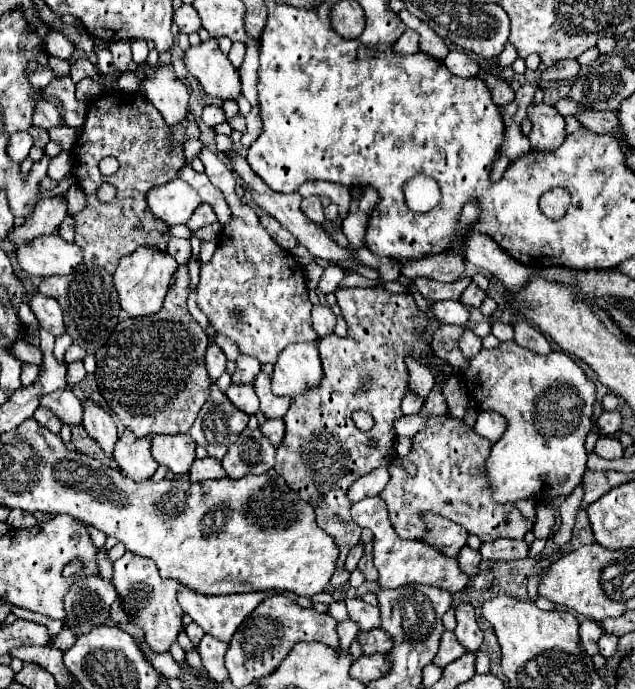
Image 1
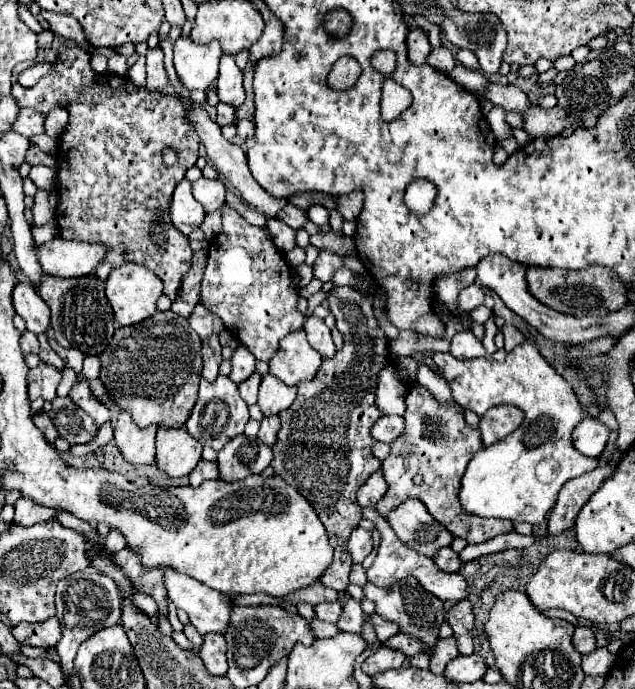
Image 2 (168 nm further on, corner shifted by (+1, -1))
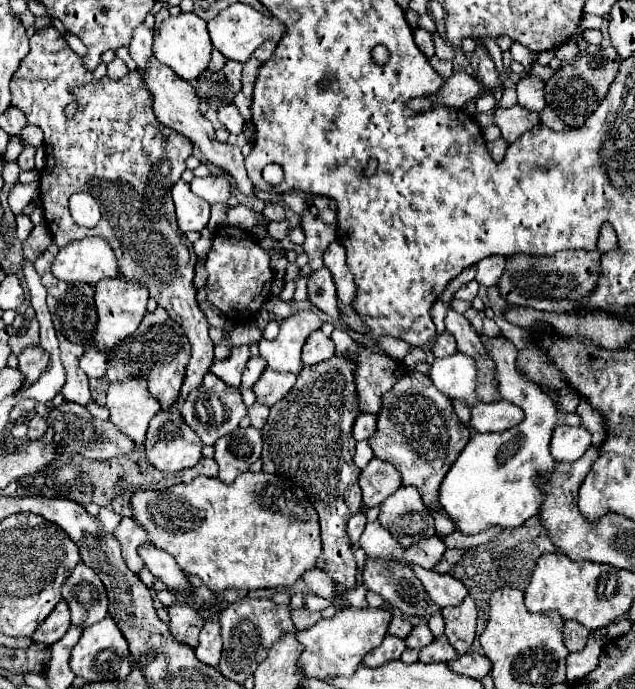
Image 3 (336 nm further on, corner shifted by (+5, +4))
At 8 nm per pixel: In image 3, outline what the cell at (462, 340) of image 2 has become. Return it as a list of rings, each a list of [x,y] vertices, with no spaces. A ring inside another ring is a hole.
[[[441,332],[437,338],[435,338],[435,344],[433,344],[433,356],[435,358],[445,358],[445,356],[451,356],[457,352],[457,344],[455,344],[455,336],[451,332]]]

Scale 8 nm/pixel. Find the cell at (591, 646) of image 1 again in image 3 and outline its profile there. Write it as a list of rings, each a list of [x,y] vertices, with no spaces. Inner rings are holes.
[[[565,622],[563,640],[569,652],[581,652],[587,642],[587,636],[589,636],[589,630],[583,628],[579,622]]]

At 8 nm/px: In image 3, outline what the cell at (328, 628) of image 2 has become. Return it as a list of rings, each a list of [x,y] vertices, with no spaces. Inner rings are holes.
[[[307,608],[291,610],[291,620],[293,620],[293,624],[295,624],[297,630],[305,630],[305,628],[313,626],[319,618],[321,618],[319,612],[311,612],[311,610],[307,610]]]

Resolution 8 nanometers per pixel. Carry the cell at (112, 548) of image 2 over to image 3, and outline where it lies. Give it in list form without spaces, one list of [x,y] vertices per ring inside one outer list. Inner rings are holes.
[[[101,508],[97,518],[99,518],[99,522],[103,524],[103,528],[105,528],[105,530],[109,530],[109,532],[113,532],[113,530],[117,528],[119,520],[121,520],[121,516],[119,516],[119,514],[115,514],[111,508]]]

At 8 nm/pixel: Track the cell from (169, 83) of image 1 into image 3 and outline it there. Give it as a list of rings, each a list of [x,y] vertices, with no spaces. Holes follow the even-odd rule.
[[[145,24],[137,26],[135,34],[129,42],[129,56],[137,62],[139,68],[143,68],[147,64],[147,60],[153,56],[151,42],[153,42],[153,32]]]

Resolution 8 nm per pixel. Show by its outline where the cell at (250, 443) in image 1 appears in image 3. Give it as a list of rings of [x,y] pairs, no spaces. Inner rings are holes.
[[[237,428],[215,442],[215,460],[219,464],[219,480],[229,484],[261,456],[261,432],[255,428]]]

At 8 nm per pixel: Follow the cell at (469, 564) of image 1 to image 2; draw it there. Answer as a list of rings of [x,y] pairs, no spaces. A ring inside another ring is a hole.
[[[445,547],[445,549],[437,551],[437,555],[435,555],[433,559],[435,559],[437,567],[439,567],[441,571],[447,571],[447,573],[451,573],[451,571],[457,573],[457,571],[463,567],[463,561],[461,561],[459,553],[455,553],[451,547]]]

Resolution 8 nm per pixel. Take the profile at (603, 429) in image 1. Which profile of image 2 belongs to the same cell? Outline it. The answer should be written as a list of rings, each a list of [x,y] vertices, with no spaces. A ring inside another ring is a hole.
[[[585,417],[573,431],[573,445],[587,457],[599,457],[607,445],[609,429],[595,417]]]

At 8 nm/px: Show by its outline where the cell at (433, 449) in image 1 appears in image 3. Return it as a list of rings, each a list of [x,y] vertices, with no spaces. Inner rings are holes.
[[[409,370],[383,394],[383,410],[379,410],[375,434],[367,442],[377,458],[391,462],[401,472],[403,486],[415,486],[425,506],[439,508],[439,484],[469,442],[469,428],[457,418],[451,400],[435,388],[427,374]]]

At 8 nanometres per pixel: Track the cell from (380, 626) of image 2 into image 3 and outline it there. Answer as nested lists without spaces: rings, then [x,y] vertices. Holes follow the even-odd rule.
[[[395,616],[393,620],[391,620],[391,624],[389,624],[389,634],[393,634],[393,636],[397,636],[397,638],[407,638],[407,634],[413,630],[413,626],[411,626],[411,622],[407,622],[407,620],[403,620],[403,618],[399,618],[399,616]]]

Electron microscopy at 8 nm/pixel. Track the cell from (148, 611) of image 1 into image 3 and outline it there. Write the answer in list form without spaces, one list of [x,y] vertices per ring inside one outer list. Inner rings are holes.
[[[125,516],[121,518],[119,526],[115,528],[115,538],[119,538],[121,542],[121,550],[123,550],[123,560],[127,562],[129,570],[133,570],[135,574],[143,568],[143,560],[141,556],[137,554],[137,548],[143,546],[147,540],[145,540],[145,530],[131,518],[131,516]]]

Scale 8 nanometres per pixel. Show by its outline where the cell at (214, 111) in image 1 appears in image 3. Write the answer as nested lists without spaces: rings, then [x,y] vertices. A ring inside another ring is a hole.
[[[235,104],[221,106],[221,108],[219,108],[219,120],[221,120],[221,124],[223,124],[231,134],[241,134],[241,132],[243,132],[245,120],[241,118],[241,114],[239,114],[239,110],[237,110]]]

